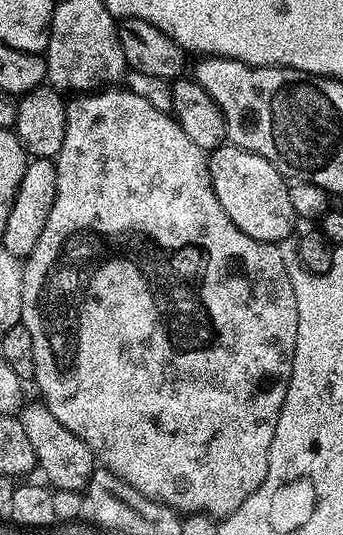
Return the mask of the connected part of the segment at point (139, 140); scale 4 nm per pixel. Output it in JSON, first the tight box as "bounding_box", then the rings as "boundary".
{"bounding_box":[21,87,298,519],"boundary":[[[108,87],[103,91],[93,91],[83,95],[76,95],[67,102],[66,111],[66,139],[62,139],[62,151],[55,157],[56,170],[58,171],[58,195],[54,195],[54,207],[50,207],[50,219],[46,219],[46,227],[42,227],[42,235],[38,235],[38,243],[34,243],[34,251],[30,251],[28,257],[23,258],[24,274],[22,275],[22,315],[21,322],[30,331],[30,339],[34,339],[34,385],[40,388],[42,403],[62,423],[63,427],[72,431],[74,435],[82,439],[86,447],[93,452],[95,460],[103,468],[108,469],[114,476],[120,477],[134,491],[146,495],[150,499],[159,501],[162,505],[168,505],[181,515],[207,514],[213,519],[223,519],[238,511],[242,503],[266,479],[266,467],[270,455],[270,443],[274,439],[274,431],[278,427],[278,415],[282,411],[282,403],[286,399],[286,387],[290,383],[290,371],[294,363],[294,343],[298,335],[298,303],[294,299],[294,287],[290,283],[290,275],[286,271],[286,263],[282,263],[279,244],[271,241],[259,241],[250,239],[246,231],[242,231],[222,211],[222,203],[218,203],[218,195],[214,195],[214,187],[208,170],[208,153],[198,148],[182,131],[182,127],[176,122],[172,113],[158,111],[158,107],[146,103],[138,95],[134,95],[126,87]]]}

